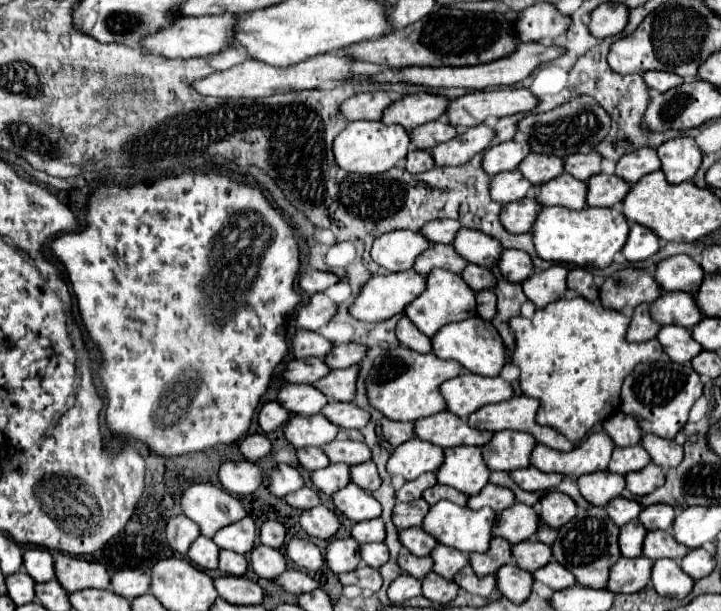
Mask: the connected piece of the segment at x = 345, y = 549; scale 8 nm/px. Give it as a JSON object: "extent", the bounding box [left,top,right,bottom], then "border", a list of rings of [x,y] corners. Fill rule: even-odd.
{"extent":[326,537,360,573],"border":[[[352,537],[348,539],[336,539],[328,545],[326,549],[326,563],[334,573],[346,573],[352,571],[360,565],[360,557],[358,557],[358,549],[360,545],[356,541],[352,541]]]}

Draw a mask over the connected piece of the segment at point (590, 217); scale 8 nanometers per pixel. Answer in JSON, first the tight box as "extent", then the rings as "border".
{"extent":[532,207,630,267],"border":[[[544,207],[538,213],[532,229],[536,253],[540,259],[572,263],[578,267],[608,267],[614,261],[614,255],[626,243],[626,233],[630,233],[630,225],[616,207],[584,207],[582,211],[570,211],[566,207]]]}

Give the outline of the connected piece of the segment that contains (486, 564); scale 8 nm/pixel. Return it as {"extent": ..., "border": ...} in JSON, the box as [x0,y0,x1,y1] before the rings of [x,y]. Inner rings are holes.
{"extent":[470,537,512,577],"border":[[[494,537],[486,553],[470,553],[470,565],[478,577],[496,573],[502,565],[510,561],[512,561],[512,545],[502,537]]]}

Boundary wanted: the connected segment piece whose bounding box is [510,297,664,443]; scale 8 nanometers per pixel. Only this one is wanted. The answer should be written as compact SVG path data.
M584 297L554 301L554 305L538 309L532 319L526 317L510 319L510 327L516 337L512 363L520 367L522 393L540 401L540 409L536 415L536 421L540 425L552 425L572 443L578 443L592 431L596 423L606 421L606 417L610 417L620 409L622 381L634 371L638 363L658 361L664 355L664 349L662 345L658 345L658 339L650 339L644 343L626 341L628 325L630 315L606 309L602 305L594 305Z

